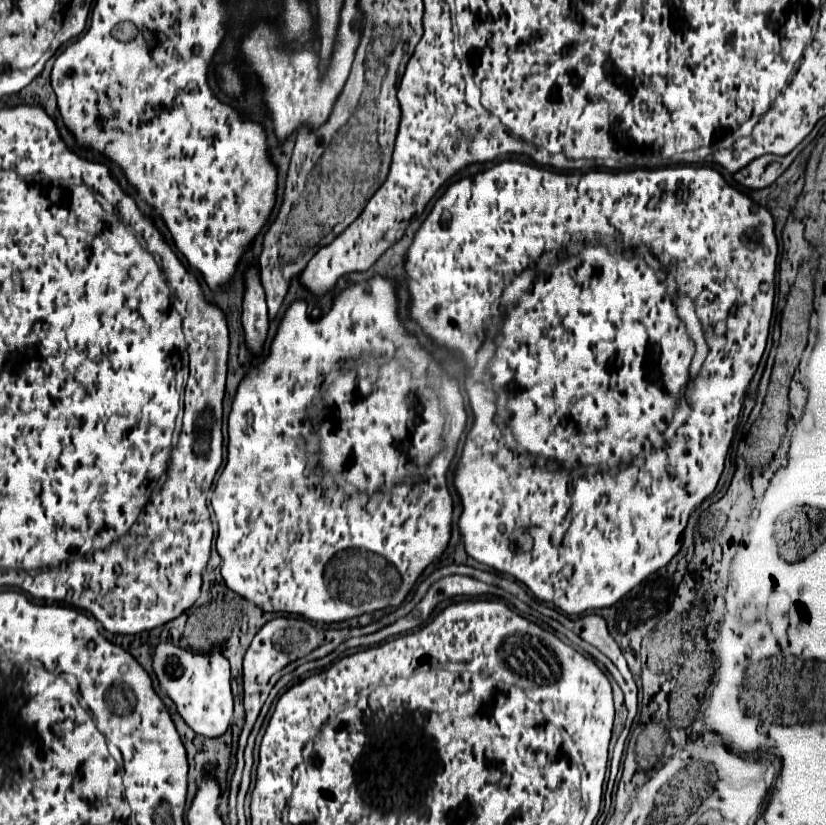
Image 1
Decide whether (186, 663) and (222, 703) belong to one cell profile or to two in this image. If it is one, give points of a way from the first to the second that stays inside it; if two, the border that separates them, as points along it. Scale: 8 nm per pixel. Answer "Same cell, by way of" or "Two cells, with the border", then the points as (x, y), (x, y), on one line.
Same cell, by way of (199, 671)

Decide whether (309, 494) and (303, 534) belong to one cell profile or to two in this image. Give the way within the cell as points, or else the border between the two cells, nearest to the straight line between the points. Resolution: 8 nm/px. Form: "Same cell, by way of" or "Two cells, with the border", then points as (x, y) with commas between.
Same cell, by way of (305, 514)

